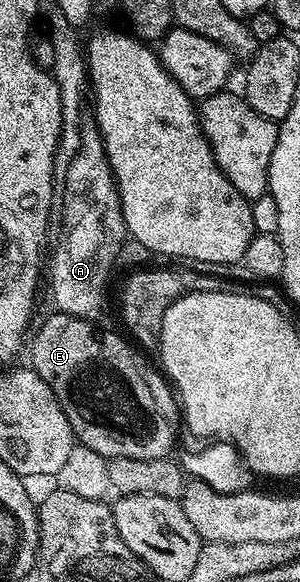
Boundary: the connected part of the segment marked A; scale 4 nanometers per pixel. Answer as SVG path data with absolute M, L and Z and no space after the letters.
M94 124L83 125L80 129L81 146L74 156L66 177L65 192L60 197L62 203L62 226L54 248L50 254L50 286L52 288L53 307L72 317L95 319L101 310L106 294L108 278L113 266L117 265L120 248L127 237L125 220L122 218L121 202L118 198L116 181L112 176L108 155L101 140L100 132Z

